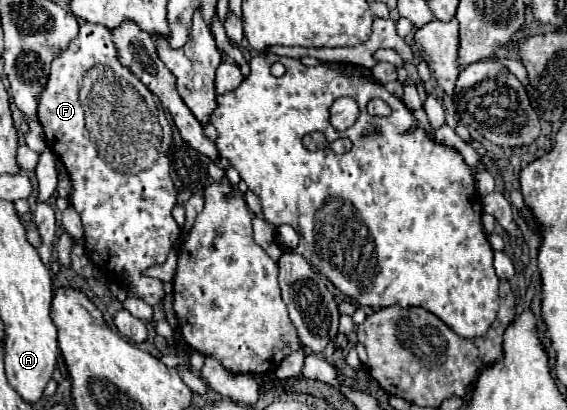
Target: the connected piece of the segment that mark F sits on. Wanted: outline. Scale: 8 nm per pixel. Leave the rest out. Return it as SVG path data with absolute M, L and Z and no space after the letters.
M80 25L78 37L58 59L54 59L50 81L38 105L38 119L44 127L50 151L60 155L62 163L70 173L72 191L68 199L82 219L84 245L92 263L106 277L118 281L128 293L140 297L148 305L154 307L162 303L162 281L144 275L144 271L154 265L162 265L180 237L180 227L172 217L172 209L176 207L176 189L170 179L168 159L168 151L172 145L172 129L160 99L150 93L140 83L140 79L134 77L118 61L110 31L104 25Z

